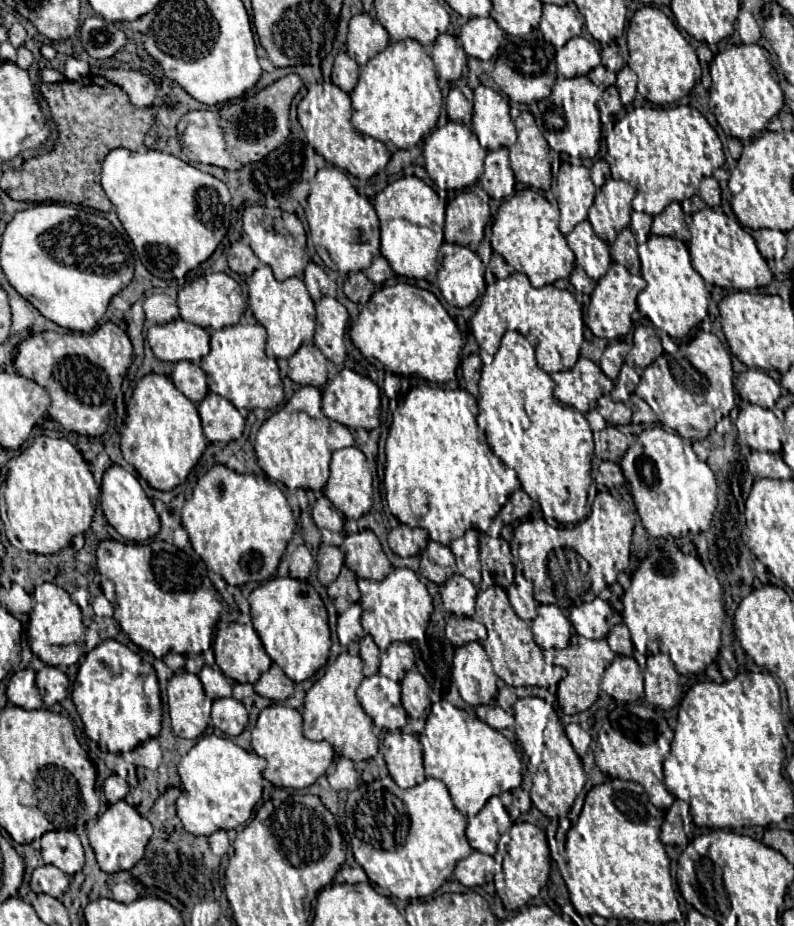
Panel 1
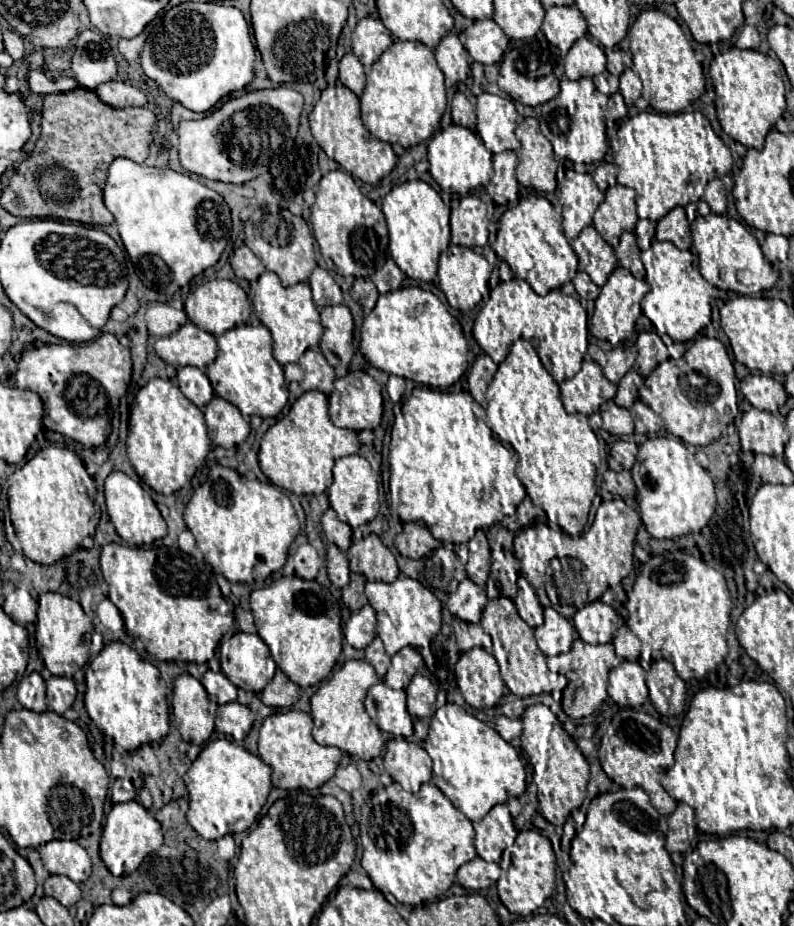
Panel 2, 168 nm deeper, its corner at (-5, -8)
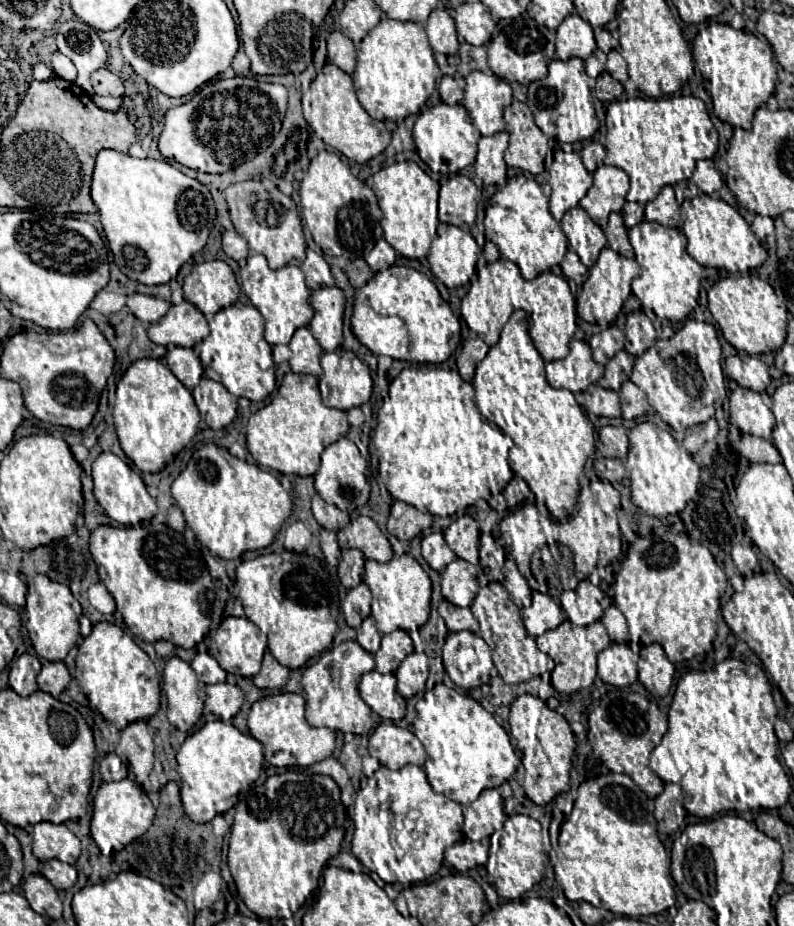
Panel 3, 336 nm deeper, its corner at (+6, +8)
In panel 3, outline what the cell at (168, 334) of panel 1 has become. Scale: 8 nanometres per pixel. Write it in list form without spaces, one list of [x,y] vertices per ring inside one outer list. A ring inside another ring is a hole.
[[[190,302],[170,306],[168,314],[148,328],[148,338],[162,346],[194,348],[210,334],[208,322]]]

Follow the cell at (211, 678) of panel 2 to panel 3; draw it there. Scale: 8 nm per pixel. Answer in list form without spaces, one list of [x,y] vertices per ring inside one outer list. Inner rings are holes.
[[[198,652],[190,664],[194,672],[198,674],[198,680],[204,684],[220,684],[226,680],[226,672],[220,668],[220,664],[206,652]]]

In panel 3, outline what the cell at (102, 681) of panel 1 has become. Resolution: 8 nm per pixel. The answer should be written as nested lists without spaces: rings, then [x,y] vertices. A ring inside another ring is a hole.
[[[110,622],[94,624],[92,634],[78,646],[76,678],[90,704],[118,730],[136,720],[148,720],[160,708],[160,674],[154,662],[122,628]]]

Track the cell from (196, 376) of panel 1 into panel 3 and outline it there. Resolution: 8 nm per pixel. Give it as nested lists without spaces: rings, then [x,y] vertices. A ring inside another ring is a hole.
[[[170,348],[166,354],[166,364],[174,376],[190,390],[200,382],[204,374],[198,354],[192,348]]]

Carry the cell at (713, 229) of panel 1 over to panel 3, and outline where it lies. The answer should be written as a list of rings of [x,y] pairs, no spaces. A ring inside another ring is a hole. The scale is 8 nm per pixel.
[[[698,194],[686,200],[682,206],[682,230],[688,238],[688,254],[702,266],[726,270],[730,274],[748,274],[766,260],[766,250],[754,238],[748,222],[724,200],[712,198],[708,194]]]

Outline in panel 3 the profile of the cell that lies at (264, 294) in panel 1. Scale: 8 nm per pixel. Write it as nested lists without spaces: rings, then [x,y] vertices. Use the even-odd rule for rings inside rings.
[[[252,254],[248,258],[248,264],[244,268],[244,272],[240,270],[240,278],[244,276],[244,294],[250,298],[250,302],[260,310],[260,314],[266,320],[266,330],[264,330],[264,338],[268,344],[288,344],[292,334],[302,328],[308,326],[308,322],[314,316],[314,310],[310,306],[310,292],[304,284],[304,276],[302,270],[296,264],[288,264],[280,270],[272,270],[266,264],[266,258],[260,254]]]

